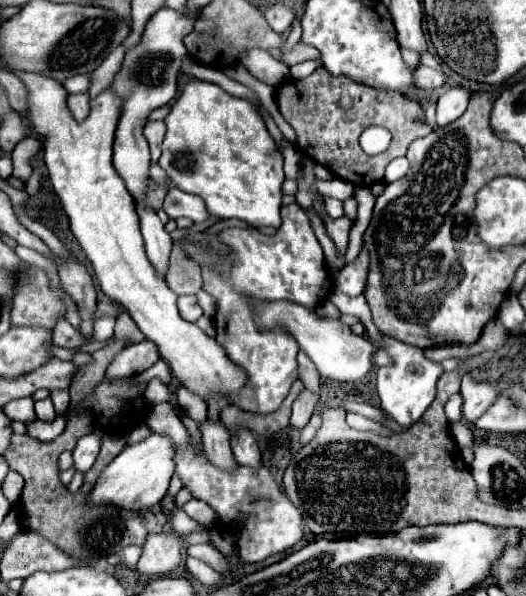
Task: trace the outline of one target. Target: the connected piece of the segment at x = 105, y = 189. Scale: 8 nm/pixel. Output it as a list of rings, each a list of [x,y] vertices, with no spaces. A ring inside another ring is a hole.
[[[16,72],[28,88],[30,110],[26,118],[36,136],[44,140],[44,164],[48,178],[60,198],[62,210],[70,220],[70,230],[94,266],[94,274],[102,292],[128,310],[146,340],[154,342],[162,360],[168,362],[172,374],[206,398],[210,392],[226,396],[244,386],[244,372],[224,356],[224,348],[206,336],[196,324],[184,322],[176,308],[176,294],[156,272],[144,252],[136,204],[126,190],[122,178],[112,168],[112,142],[122,114],[122,100],[112,88],[106,88],[90,100],[90,114],[84,122],[76,122],[66,106],[66,90],[46,76]],[[122,298],[122,300],[120,300]]]

